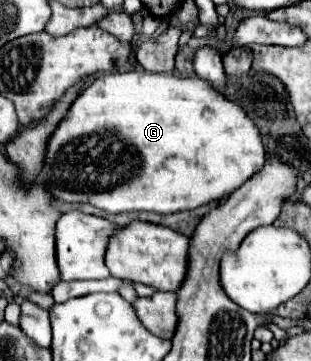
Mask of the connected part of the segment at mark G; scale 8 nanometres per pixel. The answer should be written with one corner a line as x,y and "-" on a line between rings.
127,71
127,73
107,73
103,77
97,77
89,87
85,87
79,97
69,107
67,115
61,119
57,129
53,131
53,137
49,137
49,149
45,151
45,161
41,169
41,181
49,195
53,195
59,201
69,203
91,203
93,207
99,207
107,213
125,213
125,211
155,211
155,213
179,213
187,209
197,209
209,201
223,199
231,191
243,185
245,179
253,177
257,169
265,165
265,149
261,143
259,129
253,125
253,121
245,115
245,111
231,103
229,99
213,93
209,85
195,77
179,77
173,73
149,73
149,71

